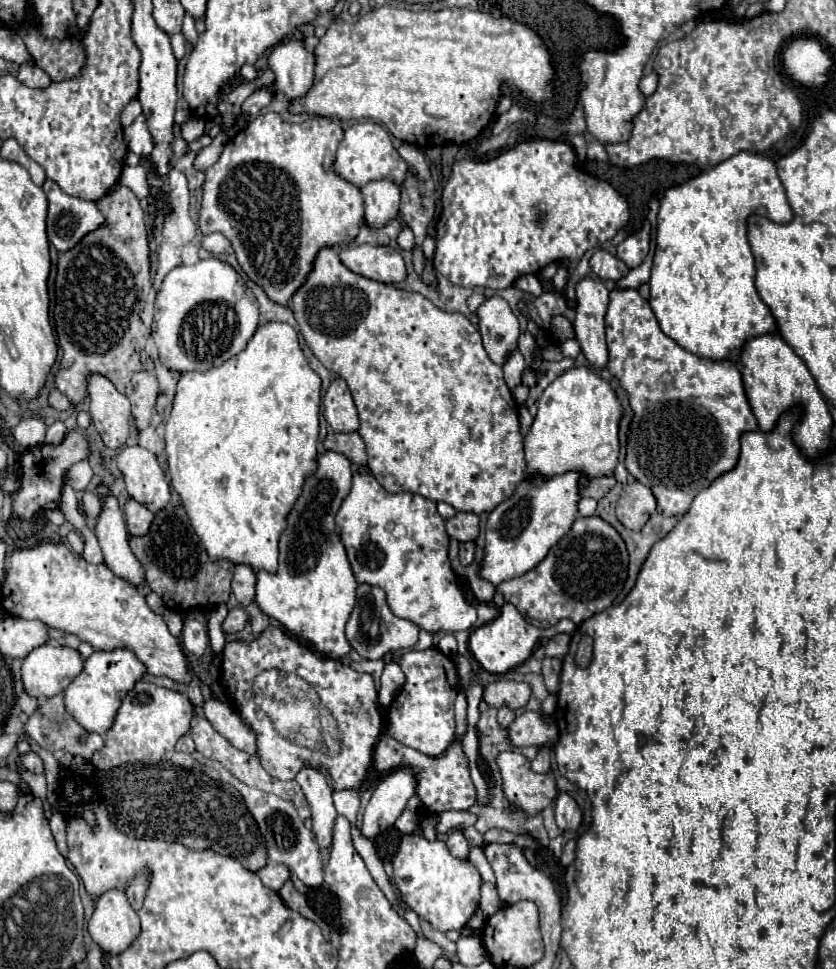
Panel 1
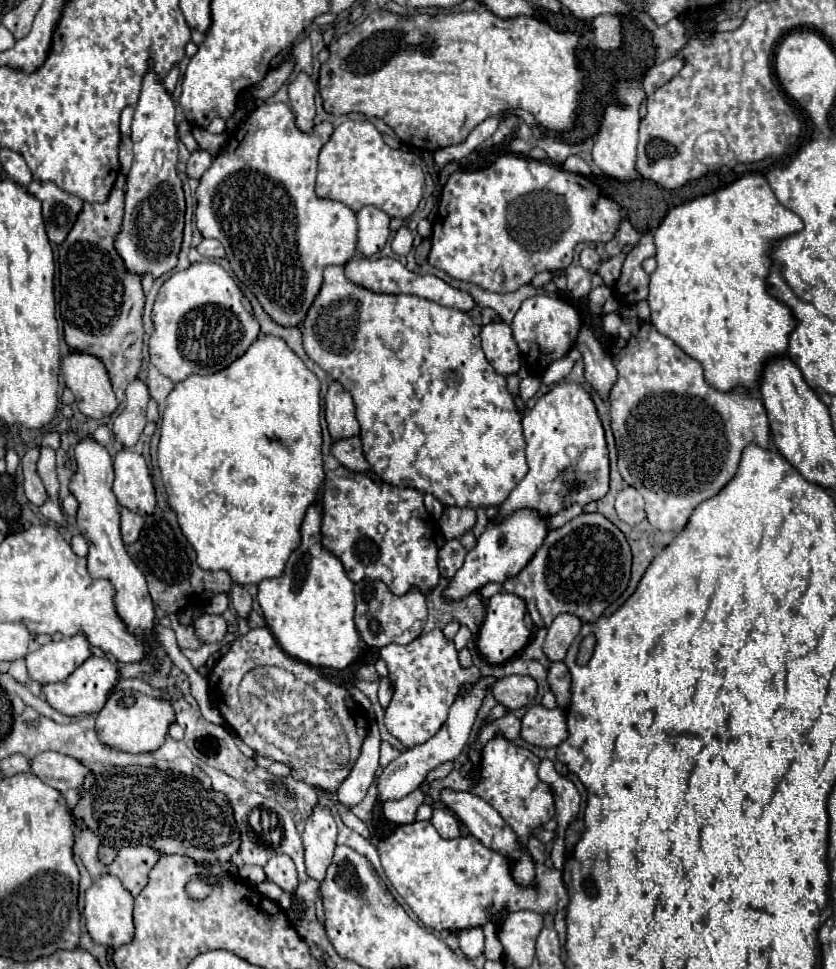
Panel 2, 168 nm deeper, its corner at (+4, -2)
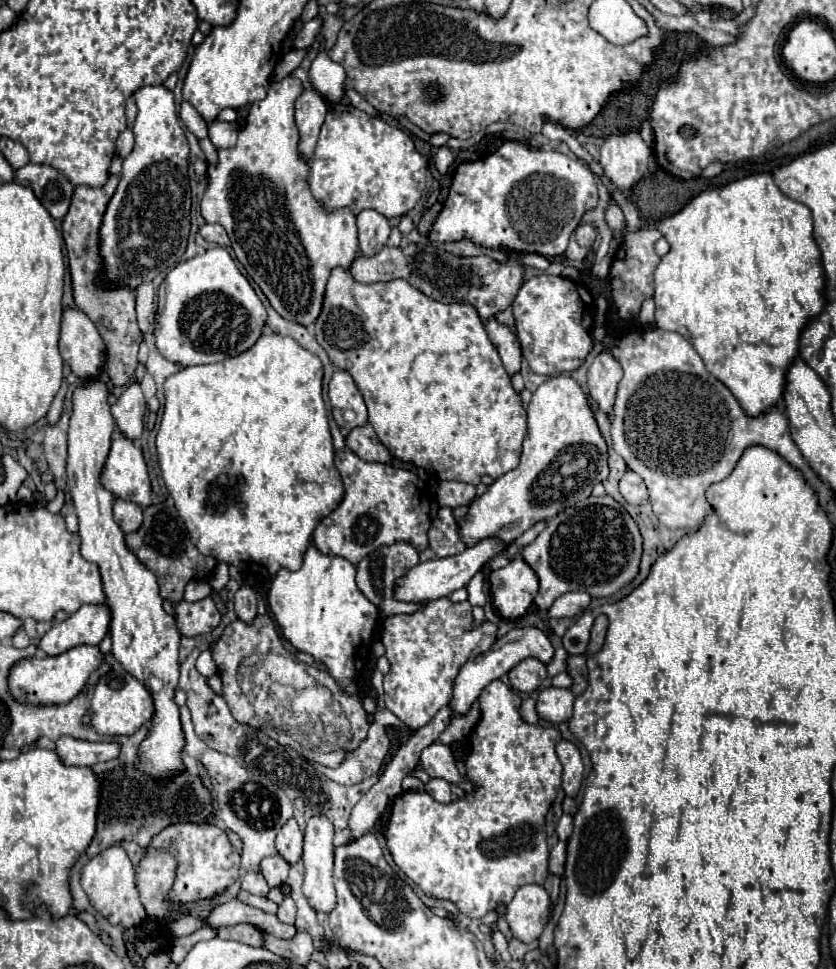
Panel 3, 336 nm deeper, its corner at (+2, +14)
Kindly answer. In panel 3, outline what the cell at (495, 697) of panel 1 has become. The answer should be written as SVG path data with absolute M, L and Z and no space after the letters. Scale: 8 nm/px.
M526 658L508 672L508 680L512 688L518 692L536 690L544 678L546 678L546 666L536 658Z

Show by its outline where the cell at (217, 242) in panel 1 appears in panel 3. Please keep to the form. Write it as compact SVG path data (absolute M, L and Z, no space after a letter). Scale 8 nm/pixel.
M204 224L204 226L200 228L200 236L202 236L206 242L218 244L218 246L228 246L228 244L230 244L228 234L226 234L224 226L220 226L220 224Z

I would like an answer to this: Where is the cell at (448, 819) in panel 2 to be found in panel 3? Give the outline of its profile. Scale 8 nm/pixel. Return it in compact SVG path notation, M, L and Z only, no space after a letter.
M430 780L426 784L426 792L436 800L436 802L442 802L442 804L450 804L452 802L452 796L450 796L450 784L446 780Z

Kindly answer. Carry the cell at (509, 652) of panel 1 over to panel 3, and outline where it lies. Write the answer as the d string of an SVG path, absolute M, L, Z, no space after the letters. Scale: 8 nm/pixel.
M516 556L506 568L490 572L488 582L496 614L504 620L524 616L538 592L538 578L520 556Z

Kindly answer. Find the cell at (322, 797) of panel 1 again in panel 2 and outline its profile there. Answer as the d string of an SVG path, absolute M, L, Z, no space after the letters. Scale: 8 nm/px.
M318 804L314 808L314 814L304 826L302 842L304 842L306 874L322 882L336 848L336 822L326 806Z

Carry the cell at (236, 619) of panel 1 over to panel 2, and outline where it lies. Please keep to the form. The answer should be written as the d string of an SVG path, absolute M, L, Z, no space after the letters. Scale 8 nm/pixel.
M202 614L198 620L194 620L194 636L202 642L202 644L210 644L210 642L220 642L226 634L226 620L222 616L210 616L210 614Z

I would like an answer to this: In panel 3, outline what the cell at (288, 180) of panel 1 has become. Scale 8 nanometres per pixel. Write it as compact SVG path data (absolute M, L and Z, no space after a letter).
M288 76L280 82L272 82L266 98L252 104L246 126L238 132L236 146L226 150L218 148L218 162L208 166L202 216L206 222L218 222L226 228L238 262L266 294L272 308L286 320L310 326L322 310L322 296L330 270L336 266L350 268L350 260L354 260L358 254L358 232L356 218L350 208L328 212L310 192L310 162L298 150L300 132L296 130L294 122L294 102L300 92L302 82Z

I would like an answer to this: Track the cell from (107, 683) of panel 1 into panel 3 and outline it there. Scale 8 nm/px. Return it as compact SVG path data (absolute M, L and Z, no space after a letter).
M78 646L60 656L44 656L34 660L22 660L22 664L14 666L10 672L10 692L14 698L30 704L64 704L70 702L76 694L82 692L90 674L100 668L104 656L98 646Z

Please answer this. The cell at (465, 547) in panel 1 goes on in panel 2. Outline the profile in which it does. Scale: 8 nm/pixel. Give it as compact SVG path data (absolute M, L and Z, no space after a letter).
M456 538L446 540L444 546L438 550L438 570L446 580L450 580L456 574L456 570L464 564L466 552L468 550Z

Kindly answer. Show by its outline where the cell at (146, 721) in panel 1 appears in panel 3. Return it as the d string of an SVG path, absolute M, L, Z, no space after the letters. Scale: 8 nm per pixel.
M116 666L106 678L98 680L98 686L90 702L92 726L98 734L132 736L142 724L152 720L152 716L154 716L154 700L146 690L146 686L138 682L134 676L130 676L128 672L118 672L118 666Z

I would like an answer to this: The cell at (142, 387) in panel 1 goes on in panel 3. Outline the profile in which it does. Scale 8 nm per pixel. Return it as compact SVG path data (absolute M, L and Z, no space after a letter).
M132 382L124 388L120 398L112 406L112 416L122 430L124 436L136 440L142 436L144 430L144 414L146 414L146 400L140 390L138 382Z

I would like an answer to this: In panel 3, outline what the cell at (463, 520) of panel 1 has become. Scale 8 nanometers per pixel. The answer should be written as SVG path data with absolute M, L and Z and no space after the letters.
M440 482L438 486L438 504L442 508L468 506L476 498L476 488L462 482Z

